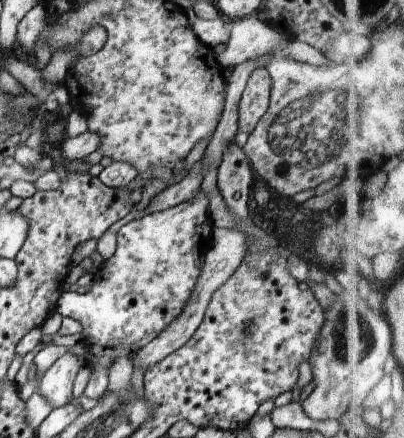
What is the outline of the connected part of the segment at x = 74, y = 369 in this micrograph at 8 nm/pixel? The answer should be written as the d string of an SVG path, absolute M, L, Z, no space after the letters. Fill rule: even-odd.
M67 352L61 355L41 377L37 392L47 399L53 409L70 403L73 397L73 384L80 366L77 356Z

